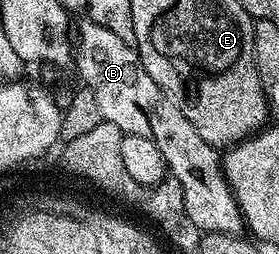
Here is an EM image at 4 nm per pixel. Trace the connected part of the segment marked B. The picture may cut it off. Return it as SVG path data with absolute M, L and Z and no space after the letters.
M83 19L76 26L72 54L80 63L86 80L98 92L98 102L104 114L113 123L118 123L123 133L127 128L134 128L134 102L142 106L148 120L152 122L150 138L164 156L168 174L180 180L183 207L192 224L207 234L241 235L244 230L242 213L226 185L226 179L222 177L222 158L219 151L198 134L179 106L172 106L162 96L163 88L146 72L137 49L124 44L120 36L113 35L103 25Z

